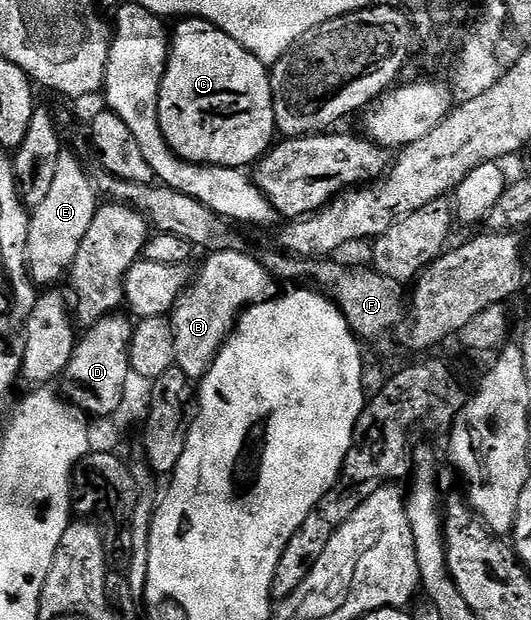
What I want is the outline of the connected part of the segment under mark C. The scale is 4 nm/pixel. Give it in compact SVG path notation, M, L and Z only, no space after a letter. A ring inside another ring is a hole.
M182 18L176 23L177 27L171 30L171 45L169 48L169 63L163 76L163 84L159 88L159 128L163 128L163 136L167 144L181 158L186 158L189 162L195 162L202 166L236 166L238 168L249 168L258 160L269 153L275 142L277 134L277 125L275 124L275 104L273 103L273 93L271 92L271 80L269 79L271 70L264 62L260 62L243 44L231 40L227 32L217 30L215 24L211 24L205 18Z

